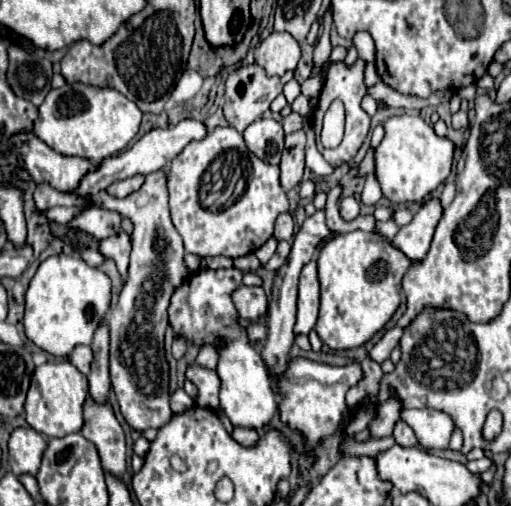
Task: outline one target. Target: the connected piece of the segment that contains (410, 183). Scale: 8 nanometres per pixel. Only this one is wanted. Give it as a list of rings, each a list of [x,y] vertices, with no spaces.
[[[392,116],[386,120],[384,130],[384,140],[376,148],[376,178],[382,194],[398,206],[422,202],[450,176],[454,142],[436,136],[432,124],[424,122],[420,116]]]

